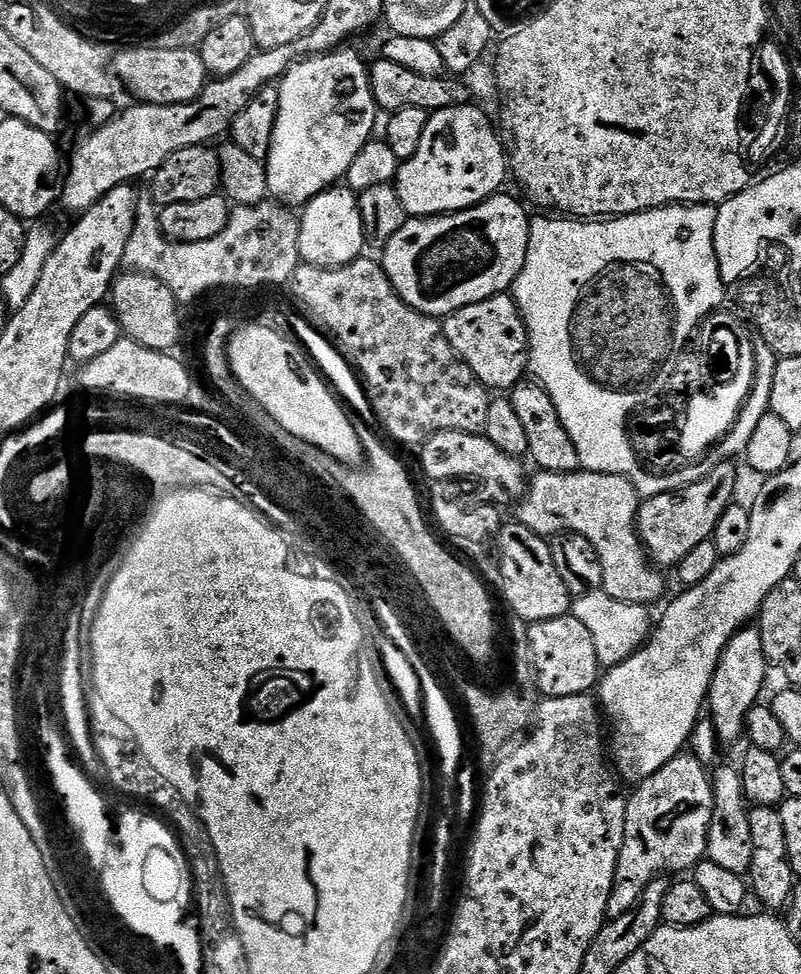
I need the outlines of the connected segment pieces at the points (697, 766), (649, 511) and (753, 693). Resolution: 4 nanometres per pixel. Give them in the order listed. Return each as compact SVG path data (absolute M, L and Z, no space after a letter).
M681 754L635 788L636 793L627 797L626 834L618 854L608 920L616 920L635 906L651 880L663 877L671 868L691 870L706 856L715 798L713 777L705 764L692 754Z
M715 464L699 478L688 482L693 484L685 483L680 486L685 488L680 488L677 492L657 491L641 503L636 514L636 530L640 534L641 542L648 549L649 557L657 565L678 565L682 558L686 558L686 554L690 554L690 550L694 550L694 546L715 537L718 518L722 518L724 511L734 503L735 496L732 495L736 492L735 466Z
M745 626L730 638L726 650L722 650L722 658L718 662L718 670L714 670L712 685L706 701L707 711L716 728L717 738L721 745L732 744L746 732L748 715L754 705L761 703L764 692L764 679L770 673L768 659L762 650L760 629L756 626Z

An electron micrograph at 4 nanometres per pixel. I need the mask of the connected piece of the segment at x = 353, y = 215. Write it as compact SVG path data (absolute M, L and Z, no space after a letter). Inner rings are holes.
M333 186L319 192L309 204L303 205L300 217L300 237L298 250L305 264L337 268L361 259L360 252L366 245L364 223L360 213L357 193L347 186ZM341 187L341 188L340 188Z

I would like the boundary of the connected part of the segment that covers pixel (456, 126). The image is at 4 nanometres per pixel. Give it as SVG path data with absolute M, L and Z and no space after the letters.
M461 102L453 106L453 108L443 108L437 112L431 113L426 122L426 130L422 130L422 142L418 142L418 150L414 150L414 154L409 160L401 163L400 169L396 171L396 179L394 181L394 187L398 198L402 202L405 213L412 218L423 218L426 216L447 216L449 212L461 212L467 208L473 208L488 200L491 196L497 195L501 191L500 188L504 184L504 179L509 179L510 176L510 165L508 162L508 154L506 151L506 145L502 139L501 133L496 132L492 129L492 120L483 112L475 103L472 102Z

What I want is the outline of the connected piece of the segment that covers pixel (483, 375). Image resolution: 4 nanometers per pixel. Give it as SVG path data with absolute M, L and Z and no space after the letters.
M515 295L495 296L486 298L482 302L474 302L470 306L462 306L462 310L454 310L448 316L443 317L442 323L450 346L454 346L454 350L460 355L462 362L466 362L466 366L470 366L470 370L474 370L478 382L482 382L493 393L507 393L525 379L526 373L529 371L528 331L524 325L524 315L516 305Z

